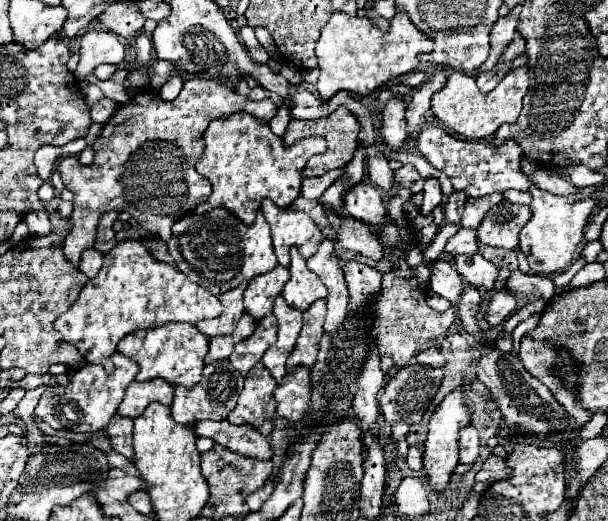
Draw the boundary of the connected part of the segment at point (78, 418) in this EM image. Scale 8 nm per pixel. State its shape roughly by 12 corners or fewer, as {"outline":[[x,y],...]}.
{"outline":[[84,365],[36,415],[56,431],[104,431],[138,365]]}

